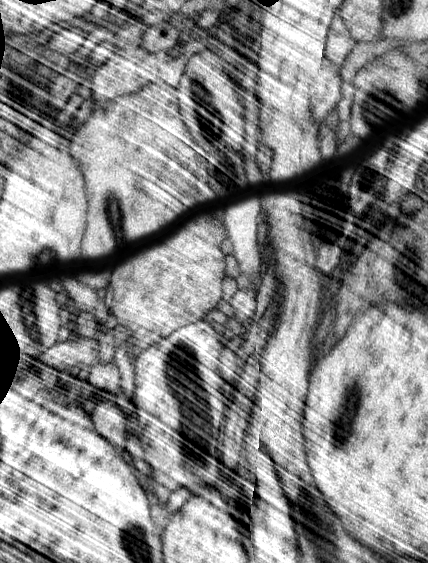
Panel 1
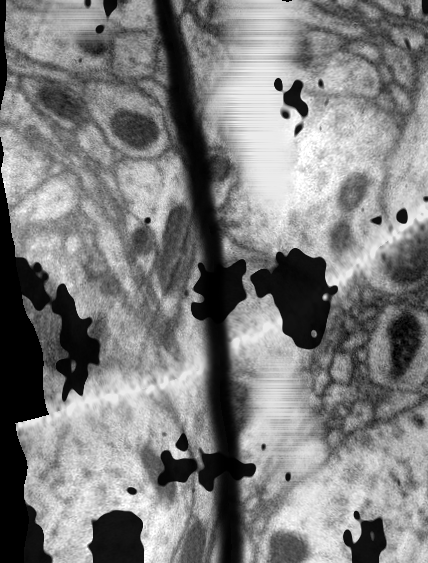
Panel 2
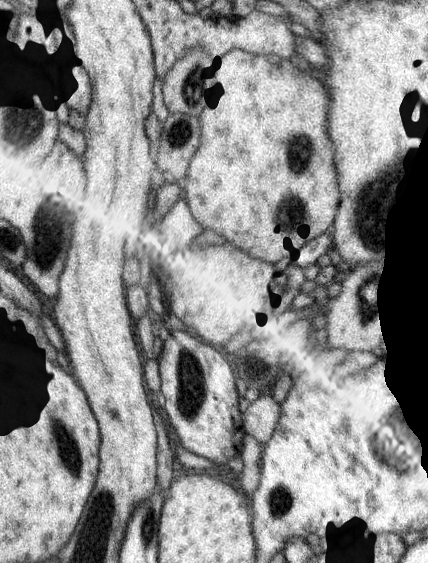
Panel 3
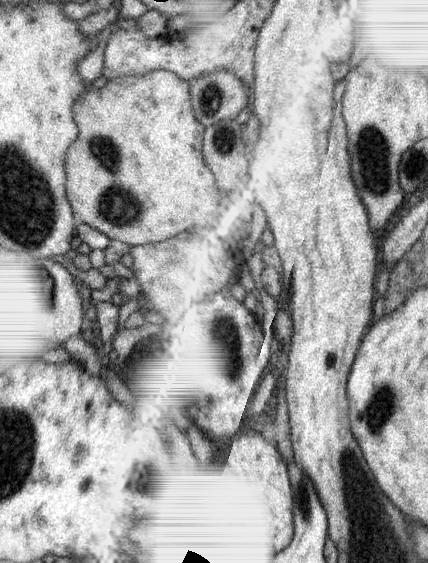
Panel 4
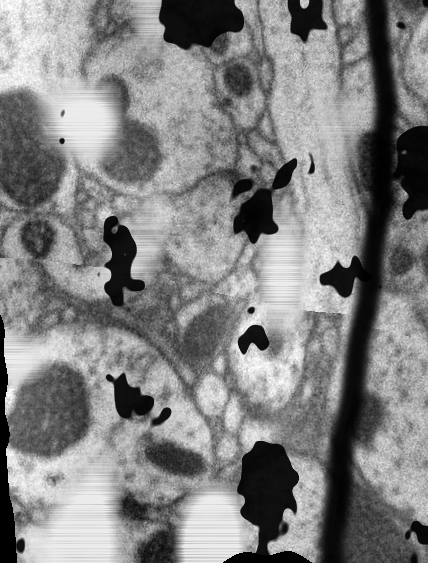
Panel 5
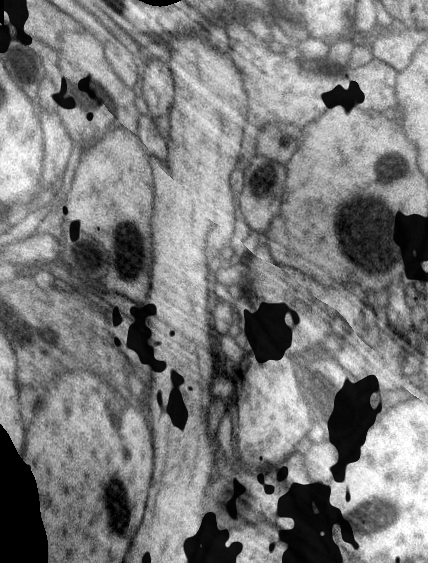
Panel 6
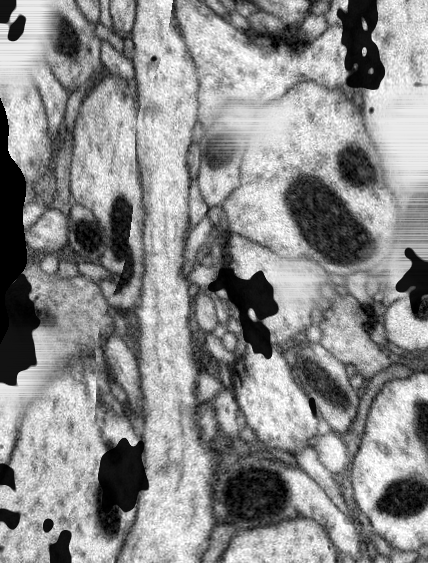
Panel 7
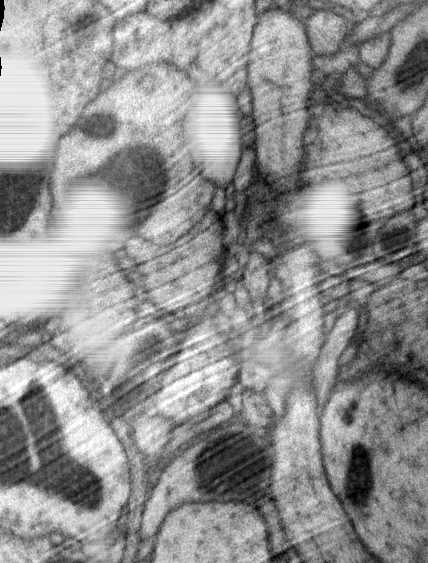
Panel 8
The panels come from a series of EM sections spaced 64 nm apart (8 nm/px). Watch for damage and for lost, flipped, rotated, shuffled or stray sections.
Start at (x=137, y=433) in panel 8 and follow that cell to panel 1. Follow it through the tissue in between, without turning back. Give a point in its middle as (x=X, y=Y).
(x=105, y=416)

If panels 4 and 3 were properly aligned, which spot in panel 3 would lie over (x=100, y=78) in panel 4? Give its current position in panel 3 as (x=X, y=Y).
(x=288, y=60)

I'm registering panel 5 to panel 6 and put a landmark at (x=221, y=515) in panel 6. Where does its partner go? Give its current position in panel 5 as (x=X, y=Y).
(x=318, y=447)

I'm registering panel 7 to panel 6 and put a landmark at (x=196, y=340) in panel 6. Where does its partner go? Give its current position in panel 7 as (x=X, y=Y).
(x=184, y=345)

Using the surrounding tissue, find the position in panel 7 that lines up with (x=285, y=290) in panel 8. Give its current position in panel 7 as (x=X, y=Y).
(x=177, y=324)

